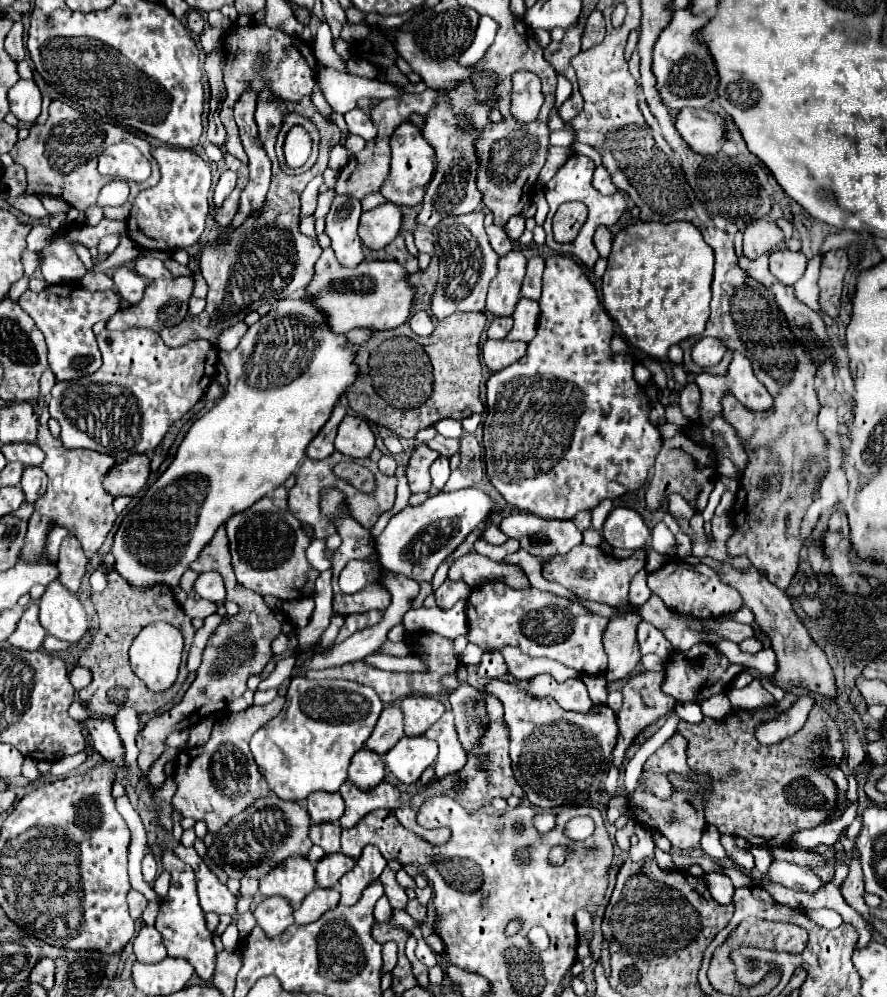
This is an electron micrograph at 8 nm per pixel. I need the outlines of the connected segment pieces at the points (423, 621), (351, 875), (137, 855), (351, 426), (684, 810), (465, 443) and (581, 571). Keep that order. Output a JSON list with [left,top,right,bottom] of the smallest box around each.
[[402,601,467,640],[338,845,388,905],[116,797,161,903],[336,415,374,459],[634,785,706,849],[444,435,484,491],[542,543,646,607]]

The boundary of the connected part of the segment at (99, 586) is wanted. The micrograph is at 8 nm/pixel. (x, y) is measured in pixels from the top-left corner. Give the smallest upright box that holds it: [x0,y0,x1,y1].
[90,565,106,593]

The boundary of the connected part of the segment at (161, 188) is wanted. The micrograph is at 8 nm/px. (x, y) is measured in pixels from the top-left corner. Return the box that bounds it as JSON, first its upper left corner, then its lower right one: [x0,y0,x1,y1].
[126,147,212,249]

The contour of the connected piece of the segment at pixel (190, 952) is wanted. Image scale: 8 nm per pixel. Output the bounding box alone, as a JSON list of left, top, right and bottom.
[154,851,216,981]

